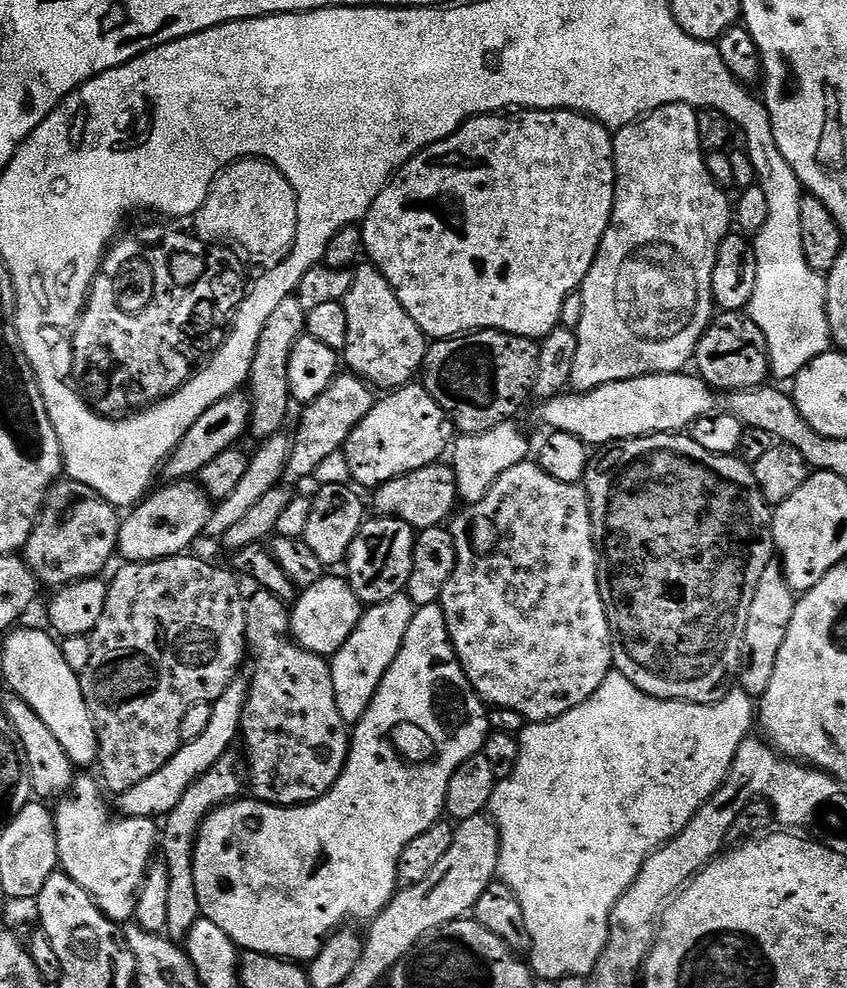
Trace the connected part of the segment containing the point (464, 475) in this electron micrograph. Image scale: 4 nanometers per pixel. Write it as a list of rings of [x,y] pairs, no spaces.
[[[515,421],[500,423],[490,431],[467,433],[457,437],[452,446],[450,462],[455,470],[459,499],[469,504],[477,504],[493,485],[511,466],[523,463],[529,456],[530,444],[515,425]]]

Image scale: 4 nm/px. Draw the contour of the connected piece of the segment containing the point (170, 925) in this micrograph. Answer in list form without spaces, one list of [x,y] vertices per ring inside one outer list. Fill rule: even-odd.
[[[229,750],[224,756],[215,762],[214,766],[206,770],[201,777],[190,785],[189,789],[182,795],[182,800],[178,802],[174,809],[170,810],[168,815],[162,820],[162,862],[168,871],[169,884],[168,901],[167,901],[167,917],[166,917],[166,935],[173,942],[180,942],[187,937],[188,931],[194,926],[194,922],[198,922],[202,917],[200,915],[200,907],[198,906],[198,886],[194,886],[194,850],[196,849],[196,836],[200,833],[202,822],[215,810],[221,808],[222,805],[234,800],[241,799],[242,791],[246,788],[246,772],[242,767],[242,756],[239,751]]]

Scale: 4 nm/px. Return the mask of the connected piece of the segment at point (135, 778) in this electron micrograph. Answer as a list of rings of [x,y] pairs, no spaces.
[[[181,554],[168,556],[164,560],[151,560],[150,562],[138,562],[137,564],[121,563],[116,577],[108,584],[106,594],[106,610],[102,610],[102,618],[98,626],[90,633],[92,649],[90,650],[90,663],[86,670],[79,673],[82,686],[82,698],[86,698],[86,706],[90,710],[90,718],[94,718],[94,730],[98,734],[98,754],[96,764],[100,768],[99,779],[103,787],[108,788],[113,794],[121,794],[133,789],[138,782],[151,778],[162,766],[174,758],[175,752],[182,745],[180,731],[182,730],[182,718],[186,718],[190,706],[199,704],[212,704],[230,686],[230,682],[237,679],[240,663],[246,660],[246,602],[238,590],[237,577],[227,567],[219,568],[208,560],[199,560],[193,554]]]

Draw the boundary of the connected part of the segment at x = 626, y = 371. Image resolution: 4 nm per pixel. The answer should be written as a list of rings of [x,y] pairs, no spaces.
[[[664,104],[658,110],[640,117],[636,123],[627,124],[613,135],[612,154],[616,157],[616,193],[612,217],[606,234],[600,240],[600,248],[596,251],[594,262],[586,274],[584,283],[578,289],[582,294],[582,322],[575,328],[578,354],[574,358],[574,374],[571,382],[571,387],[577,392],[589,392],[610,382],[622,382],[639,376],[685,371],[693,363],[702,334],[712,325],[714,313],[717,311],[716,301],[712,299],[714,262],[718,258],[718,246],[730,235],[730,229],[733,227],[734,204],[731,199],[728,201],[729,193],[716,184],[714,178],[710,178],[706,153],[700,147],[698,138],[696,113],[697,109],[691,108],[688,104]]]

